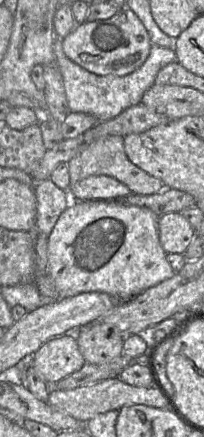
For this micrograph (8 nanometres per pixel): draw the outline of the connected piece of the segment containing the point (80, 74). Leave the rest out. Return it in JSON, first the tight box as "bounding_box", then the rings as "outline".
{"bounding_box":[53,36,177,122],"outline":[[[54,36],[53,50],[56,65],[63,77],[68,110],[90,114],[98,122],[113,119],[125,109],[140,103],[144,93],[154,85],[158,72],[169,63],[177,61],[174,49],[152,44],[149,56],[143,65],[134,72],[125,76],[96,75],[70,60],[63,51],[62,42],[62,37]]]}

